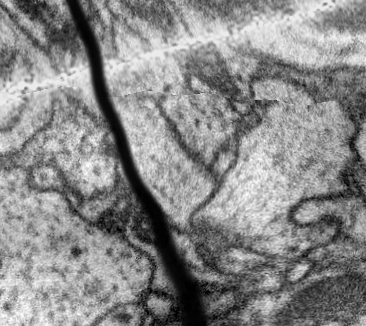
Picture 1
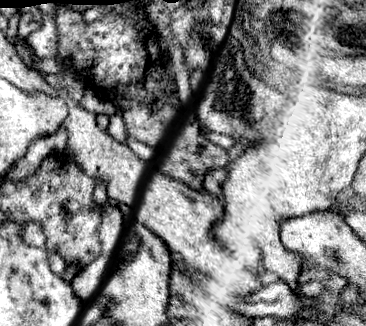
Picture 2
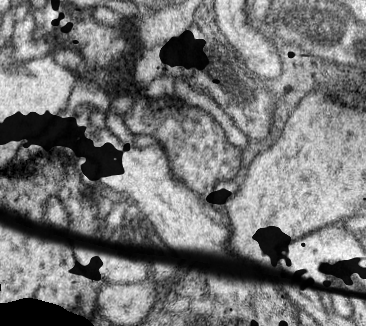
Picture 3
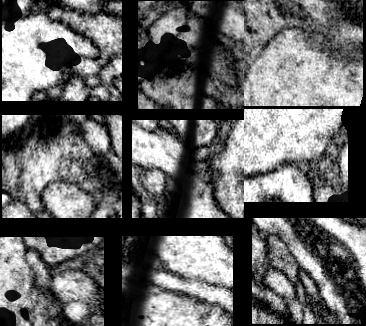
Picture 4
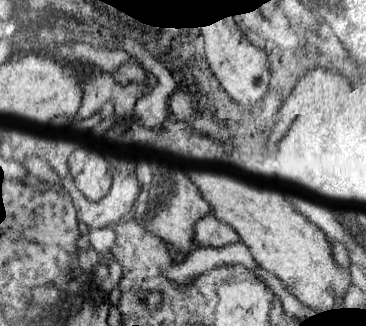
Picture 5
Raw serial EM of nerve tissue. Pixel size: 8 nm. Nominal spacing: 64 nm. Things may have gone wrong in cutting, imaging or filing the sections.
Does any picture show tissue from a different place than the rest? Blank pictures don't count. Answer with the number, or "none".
none

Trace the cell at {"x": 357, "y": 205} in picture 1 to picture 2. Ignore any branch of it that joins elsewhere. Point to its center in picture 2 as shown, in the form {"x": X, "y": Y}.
{"x": 325, "y": 240}

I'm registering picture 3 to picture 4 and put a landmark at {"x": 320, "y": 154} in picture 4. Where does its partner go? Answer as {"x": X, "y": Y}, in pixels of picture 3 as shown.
{"x": 365, "y": 215}

